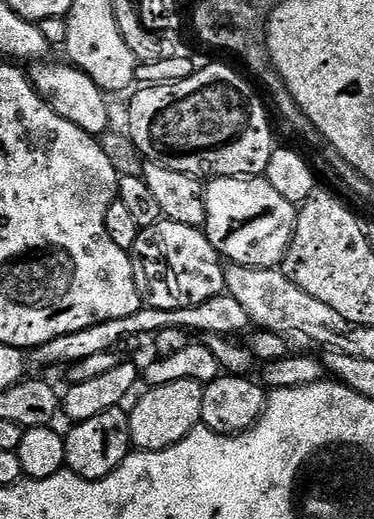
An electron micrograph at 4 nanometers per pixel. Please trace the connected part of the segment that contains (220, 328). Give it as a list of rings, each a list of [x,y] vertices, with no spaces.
[[[221,294],[202,302],[198,306],[186,306],[182,310],[158,310],[157,308],[141,307],[139,312],[130,314],[126,318],[118,318],[110,322],[102,322],[90,326],[86,330],[78,330],[74,334],[66,334],[62,338],[54,338],[42,346],[33,349],[35,356],[42,368],[48,368],[51,364],[62,364],[69,366],[80,359],[93,357],[94,354],[111,352],[124,340],[124,336],[148,336],[151,337],[162,330],[177,328],[189,334],[216,334],[227,338],[235,337],[235,332],[247,333],[250,328],[248,315],[238,302],[234,302],[232,296]]]

